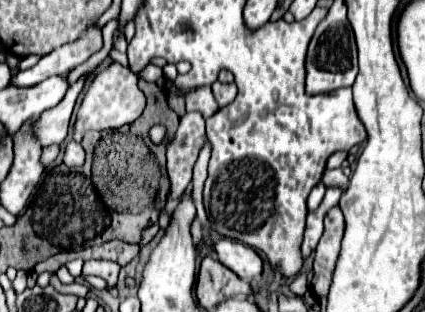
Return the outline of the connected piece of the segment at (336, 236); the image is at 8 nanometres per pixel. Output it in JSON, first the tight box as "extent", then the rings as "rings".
{"extent":[309,206,345,296],"rings":[[[339,206],[331,208],[325,216],[325,232],[315,250],[313,280],[309,284],[309,288],[315,296],[327,296],[327,290],[331,288],[331,272],[335,272],[335,262],[339,258],[343,226],[345,226],[343,212],[339,210]]]}

